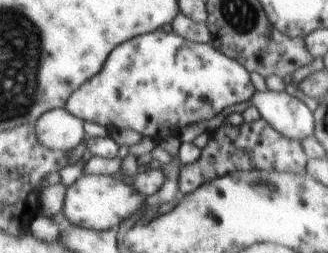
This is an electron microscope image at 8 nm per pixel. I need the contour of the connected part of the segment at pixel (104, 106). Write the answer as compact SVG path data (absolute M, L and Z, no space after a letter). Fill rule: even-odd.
M160 28L116 46L109 59L103 62L99 73L82 83L67 98L63 108L82 122L103 125L109 131L132 129L143 138L151 139L152 145L157 145L168 136L179 138L179 127L183 129L195 121L209 121L215 115L227 115L227 111L243 111L243 107L252 106L251 97L253 93L259 93L259 87L255 87L251 67L239 61L231 59L227 51L219 51L219 45L214 47L210 41L193 43L173 31L166 33Z

